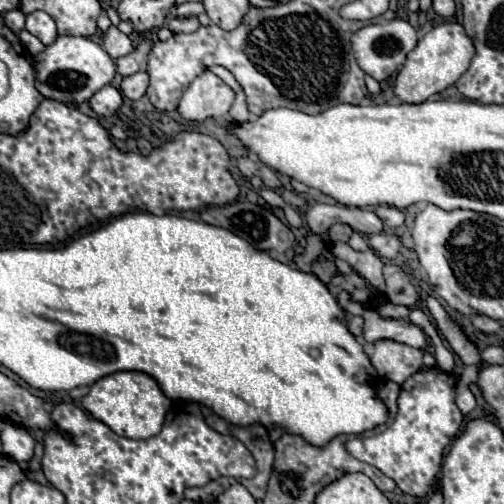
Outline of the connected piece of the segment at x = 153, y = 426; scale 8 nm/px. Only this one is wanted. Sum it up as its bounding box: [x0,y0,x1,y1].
[83,372,171,438]

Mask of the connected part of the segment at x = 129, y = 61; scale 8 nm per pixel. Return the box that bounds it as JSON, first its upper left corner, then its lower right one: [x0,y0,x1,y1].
[115,42,151,78]

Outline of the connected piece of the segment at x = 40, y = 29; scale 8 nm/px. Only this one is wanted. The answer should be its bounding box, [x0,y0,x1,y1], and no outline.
[25,10,57,46]

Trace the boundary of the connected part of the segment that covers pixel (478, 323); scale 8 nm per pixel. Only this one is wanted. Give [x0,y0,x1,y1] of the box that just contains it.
[471,316,501,334]

